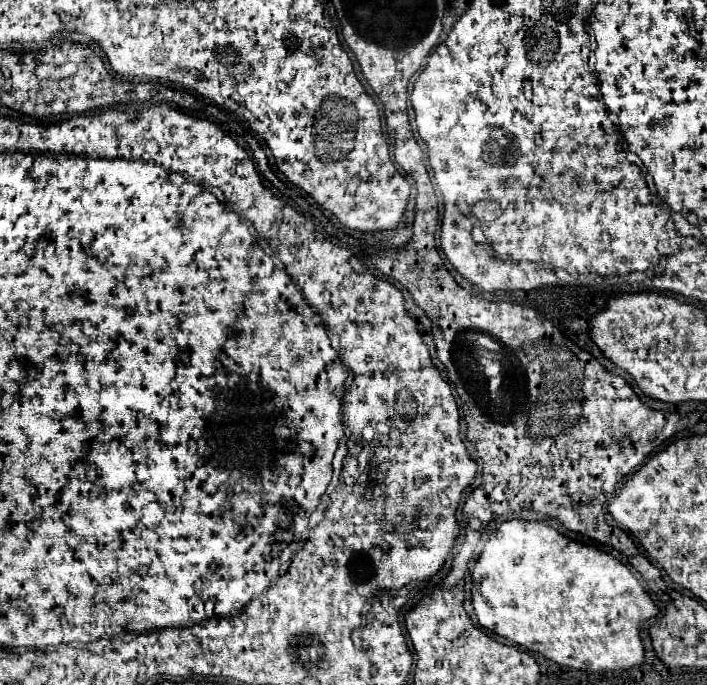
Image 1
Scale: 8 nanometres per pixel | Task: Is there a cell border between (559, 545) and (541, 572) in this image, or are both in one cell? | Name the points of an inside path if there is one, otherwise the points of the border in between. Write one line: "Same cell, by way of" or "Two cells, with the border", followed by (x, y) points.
Same cell, by way of (547, 559)

